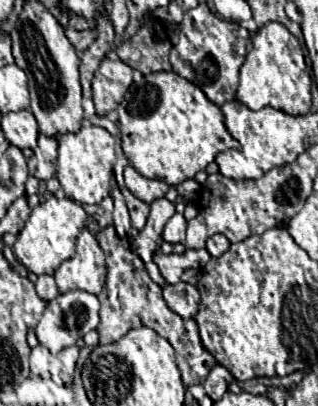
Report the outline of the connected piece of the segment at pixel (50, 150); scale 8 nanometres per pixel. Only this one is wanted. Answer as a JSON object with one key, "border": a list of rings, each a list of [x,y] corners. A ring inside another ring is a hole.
{"border":[[[39,133],[37,149],[33,151],[33,157],[27,161],[29,175],[47,181],[55,175],[55,163],[57,163],[57,137],[47,137]]]}

